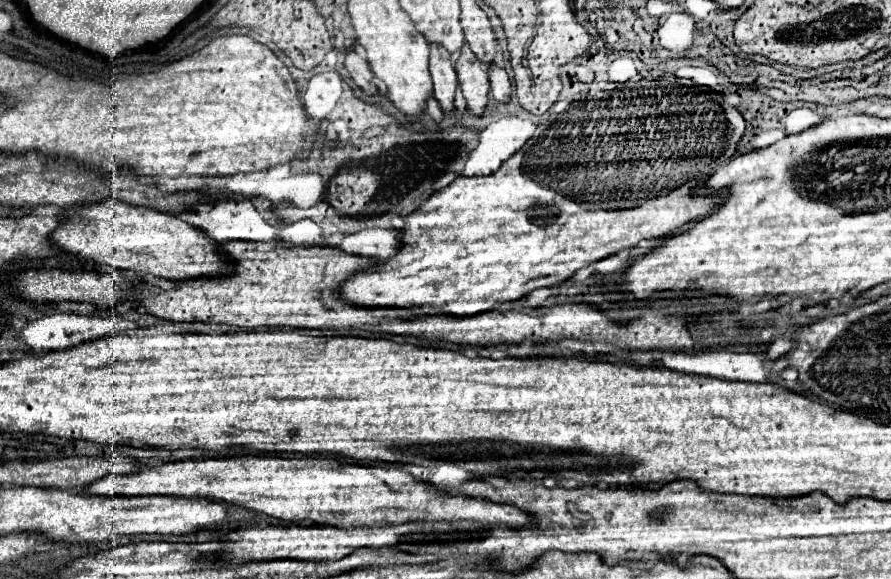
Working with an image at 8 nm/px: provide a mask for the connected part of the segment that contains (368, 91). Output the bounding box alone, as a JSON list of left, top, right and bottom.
[345,49,377,95]

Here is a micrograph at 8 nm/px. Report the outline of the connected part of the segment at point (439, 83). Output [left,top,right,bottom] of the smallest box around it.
[429,45,457,111]

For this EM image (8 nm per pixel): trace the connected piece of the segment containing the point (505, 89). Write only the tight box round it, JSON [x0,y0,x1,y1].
[489,63,511,103]

